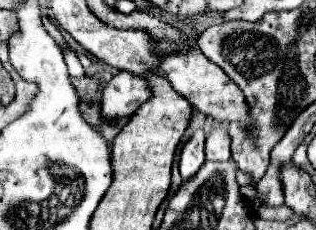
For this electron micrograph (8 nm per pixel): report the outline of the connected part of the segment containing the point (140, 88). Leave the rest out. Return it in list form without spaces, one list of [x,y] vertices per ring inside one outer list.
[[[118,72],[104,88],[100,100],[100,114],[104,122],[130,118],[146,100],[150,88],[142,76],[130,72]]]

